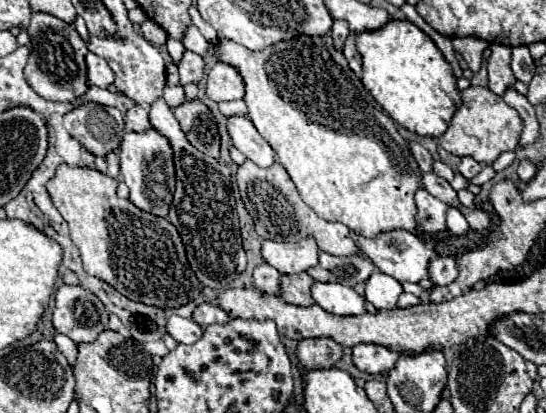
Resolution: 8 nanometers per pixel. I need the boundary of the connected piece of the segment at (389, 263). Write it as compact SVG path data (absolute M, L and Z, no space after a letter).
M394 229L394 231L386 231L380 233L372 239L364 237L364 235L356 235L356 245L360 249L362 255L366 255L368 259L372 259L372 263L386 275L396 277L400 283L404 281L412 281L418 283L420 279L428 277L428 261L430 261L430 249L426 249L426 245L410 231L404 229Z

